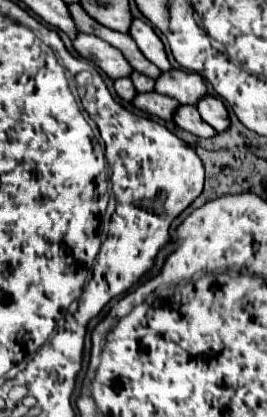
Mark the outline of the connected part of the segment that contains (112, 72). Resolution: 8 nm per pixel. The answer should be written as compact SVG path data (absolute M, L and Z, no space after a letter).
M77 33L77 37L73 39L73 47L81 57L89 59L91 63L95 63L111 79L127 77L131 73L131 65L121 55L121 51L111 47L111 45L107 45L103 39L99 39L95 35Z

